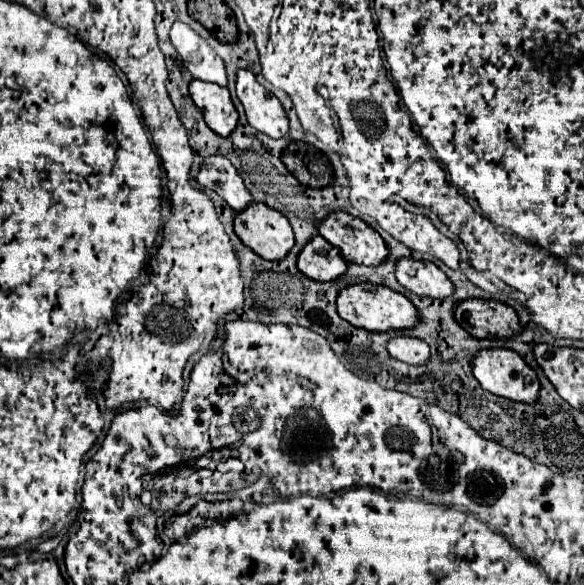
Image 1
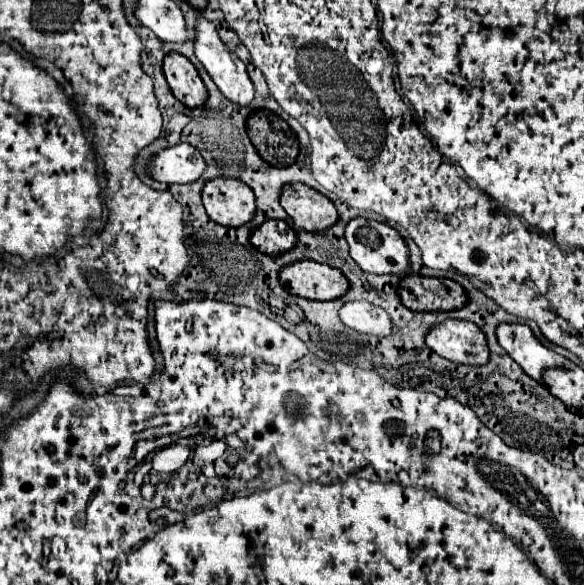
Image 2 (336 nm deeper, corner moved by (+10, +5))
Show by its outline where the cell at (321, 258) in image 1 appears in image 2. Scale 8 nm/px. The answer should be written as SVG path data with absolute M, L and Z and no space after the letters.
M266 220L250 234L250 244L270 256L278 256L296 244L296 232L284 220Z

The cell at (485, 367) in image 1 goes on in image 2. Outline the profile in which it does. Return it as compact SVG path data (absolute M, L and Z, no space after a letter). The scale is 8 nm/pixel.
M448 318L434 324L424 340L432 352L450 362L468 366L482 366L488 362L486 336L468 320Z

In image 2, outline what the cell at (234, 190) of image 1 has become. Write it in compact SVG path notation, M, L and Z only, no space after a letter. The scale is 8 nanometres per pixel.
M176 144L152 156L146 174L164 184L190 184L206 170L204 158L190 144Z

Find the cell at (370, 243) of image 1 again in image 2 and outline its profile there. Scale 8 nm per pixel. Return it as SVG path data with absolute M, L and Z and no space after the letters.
M294 182L286 184L280 192L280 206L292 218L294 226L304 228L308 232L324 230L338 220L338 212L334 204L314 188Z

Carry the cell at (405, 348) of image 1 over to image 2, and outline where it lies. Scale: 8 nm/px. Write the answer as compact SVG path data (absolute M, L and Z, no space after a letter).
M346 302L340 310L338 310L340 320L362 334L374 334L374 336L388 336L392 334L392 322L390 316L368 302Z

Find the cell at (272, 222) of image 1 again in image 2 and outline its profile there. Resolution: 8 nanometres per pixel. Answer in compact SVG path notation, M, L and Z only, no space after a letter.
M216 176L202 188L202 204L208 216L222 226L242 226L256 212L254 192L238 178Z

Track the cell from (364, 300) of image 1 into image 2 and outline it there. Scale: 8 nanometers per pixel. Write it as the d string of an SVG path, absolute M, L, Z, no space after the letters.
M314 260L286 264L278 272L278 280L286 292L308 300L334 300L348 290L348 280L340 270Z

